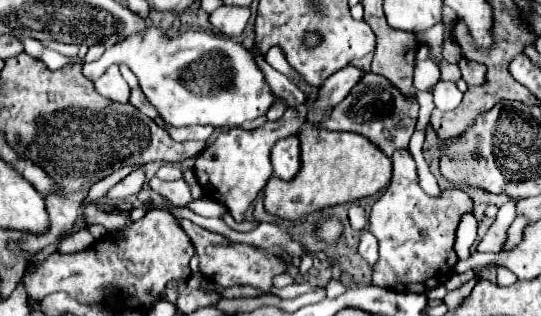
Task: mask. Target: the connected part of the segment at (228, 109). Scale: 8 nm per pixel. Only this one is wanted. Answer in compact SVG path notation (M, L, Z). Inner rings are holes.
M151 27L147 33L135 33L135 37L107 47L99 61L83 63L81 69L89 81L95 81L109 65L127 65L137 75L139 87L159 117L173 127L239 127L243 121L265 115L277 101L251 51L233 39L205 31L189 29L179 35L167 35L159 27Z

